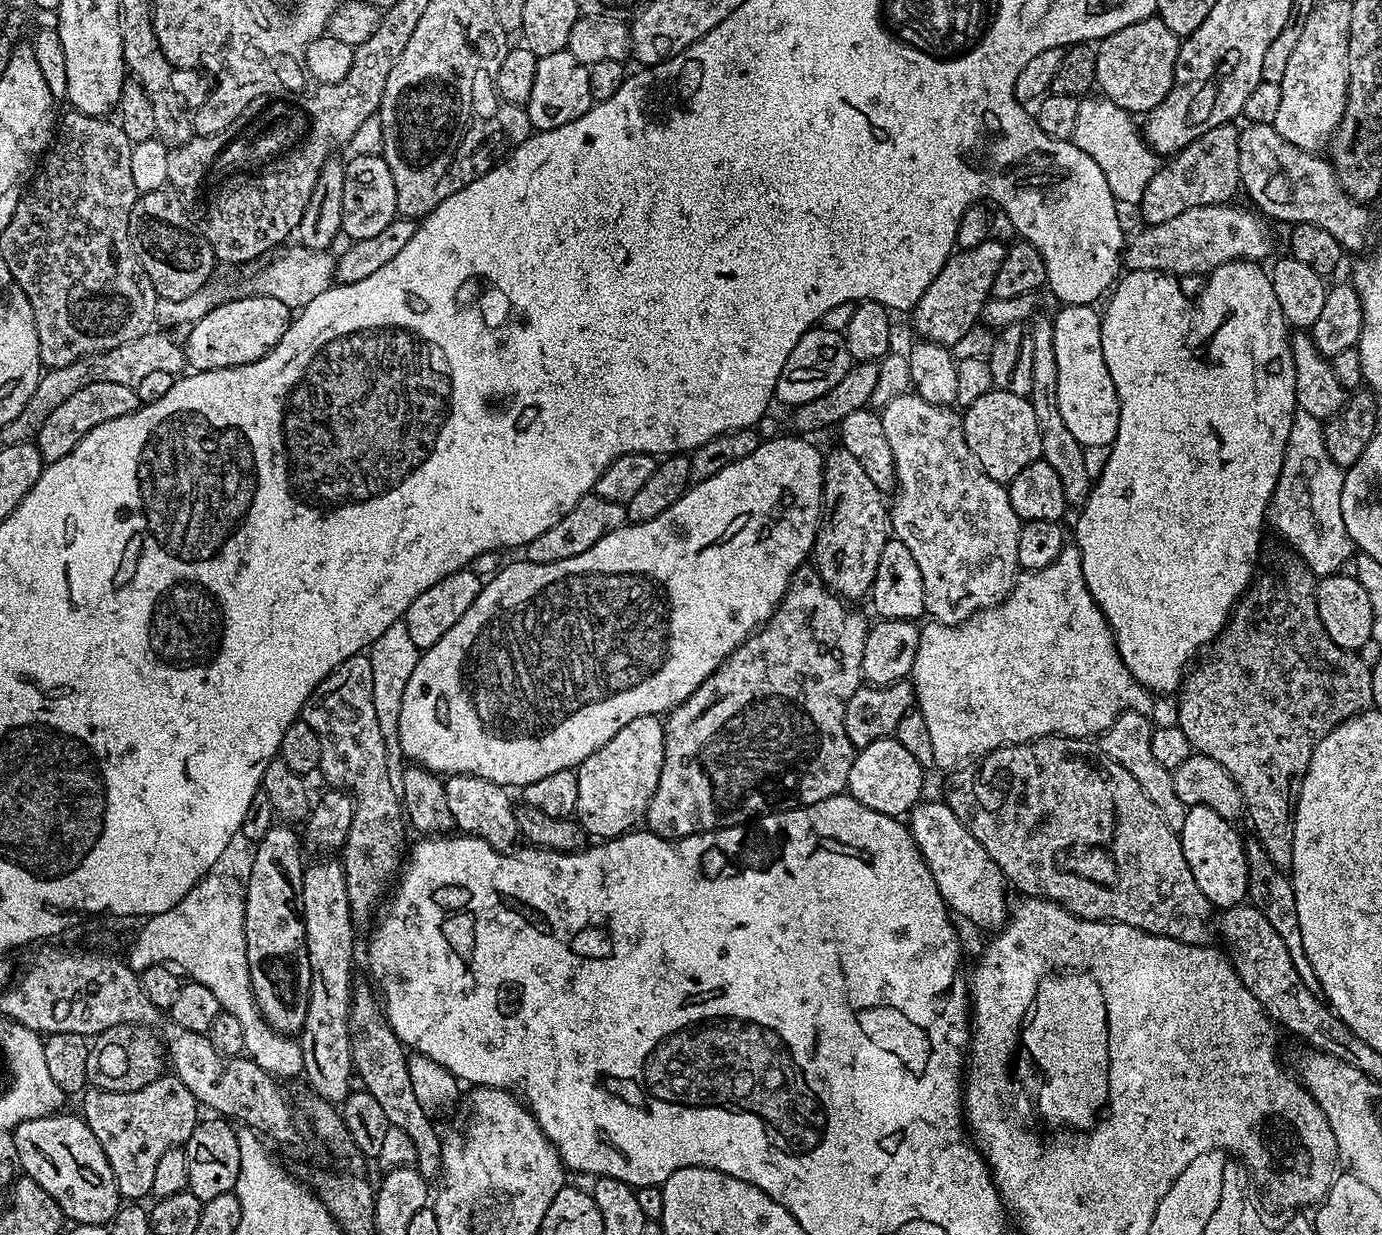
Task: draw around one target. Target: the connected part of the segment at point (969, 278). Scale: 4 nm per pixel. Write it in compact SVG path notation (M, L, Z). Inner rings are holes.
M989 238L982 246L953 251L942 266L938 278L926 286L926 294L910 313L916 336L945 346L954 345L972 327L978 324L980 311L992 296L994 274L1002 266L1006 248L999 240Z

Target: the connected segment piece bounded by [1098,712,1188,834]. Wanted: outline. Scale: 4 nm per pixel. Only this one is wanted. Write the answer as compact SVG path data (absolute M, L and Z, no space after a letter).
M1123 712L1099 737L1098 747L1134 776L1138 786L1142 786L1146 798L1150 798L1150 802L1158 806L1158 814L1162 814L1166 826L1170 826L1170 830L1179 834L1182 830L1182 822L1186 822L1188 808L1174 790L1174 778L1170 769L1162 766L1154 758L1154 750L1150 748L1154 724L1148 719L1149 717L1143 712Z

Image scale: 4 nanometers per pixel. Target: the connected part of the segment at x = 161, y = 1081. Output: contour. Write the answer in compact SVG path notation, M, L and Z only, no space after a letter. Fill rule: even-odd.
M175 1074L158 1077L150 1086L129 1092L111 1092L89 1087L83 1093L84 1112L82 1118L94 1130L110 1170L114 1170L114 1182L121 1197L128 1202L140 1202L154 1186L154 1173L162 1154L171 1148L188 1143L190 1134L198 1123L198 1105L194 1094L186 1090L184 1083Z

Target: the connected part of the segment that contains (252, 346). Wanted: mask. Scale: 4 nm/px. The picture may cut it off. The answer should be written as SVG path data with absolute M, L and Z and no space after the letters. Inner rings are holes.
M257 294L237 295L235 298L210 310L205 317L187 329L188 337L182 340L184 358L189 369L209 372L219 368L233 368L253 364L265 356L286 334L294 319L293 309L270 298Z

